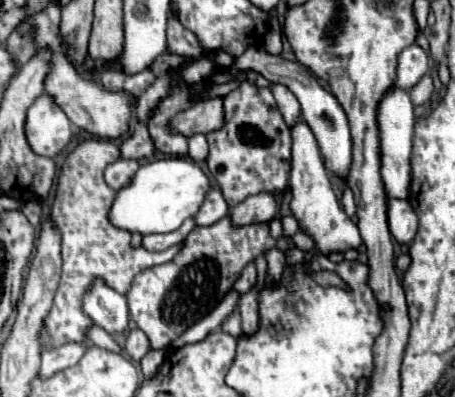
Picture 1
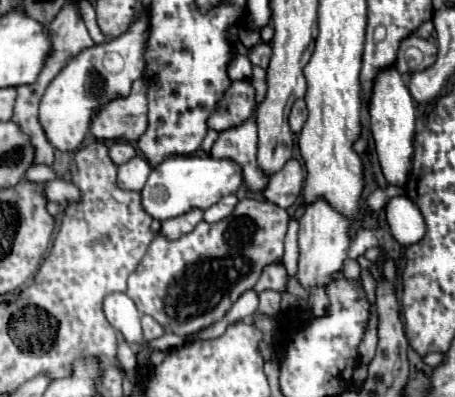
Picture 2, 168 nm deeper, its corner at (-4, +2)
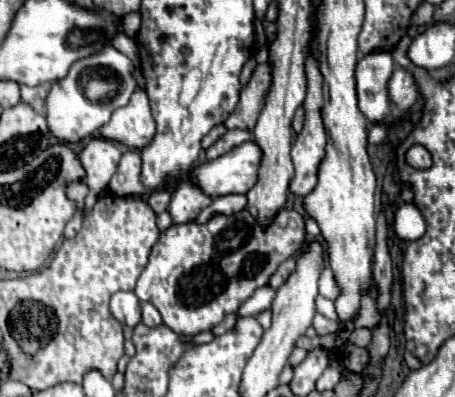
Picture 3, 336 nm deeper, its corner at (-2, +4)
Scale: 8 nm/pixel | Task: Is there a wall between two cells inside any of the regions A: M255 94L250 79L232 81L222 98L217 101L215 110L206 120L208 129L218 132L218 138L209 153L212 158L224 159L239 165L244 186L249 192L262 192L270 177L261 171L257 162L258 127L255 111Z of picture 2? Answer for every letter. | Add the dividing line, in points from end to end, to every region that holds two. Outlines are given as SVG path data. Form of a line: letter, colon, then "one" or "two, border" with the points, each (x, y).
A: two, border (254, 111), (238, 125), (222, 129), (218, 133)

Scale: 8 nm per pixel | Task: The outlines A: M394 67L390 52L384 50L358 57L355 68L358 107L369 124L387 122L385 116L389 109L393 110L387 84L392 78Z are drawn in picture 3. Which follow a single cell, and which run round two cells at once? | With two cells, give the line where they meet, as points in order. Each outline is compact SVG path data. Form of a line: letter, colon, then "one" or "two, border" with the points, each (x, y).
A: one

